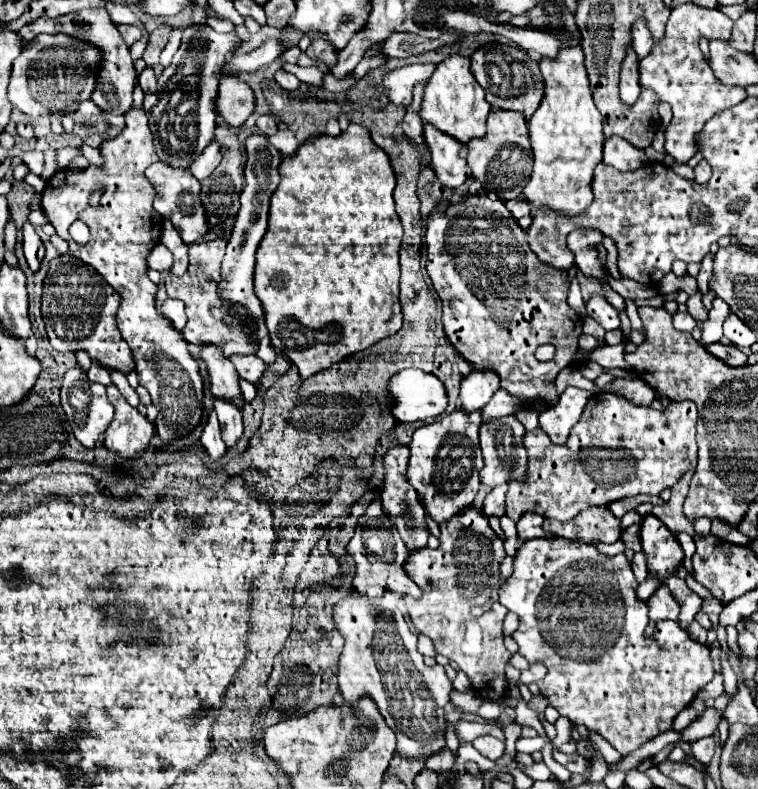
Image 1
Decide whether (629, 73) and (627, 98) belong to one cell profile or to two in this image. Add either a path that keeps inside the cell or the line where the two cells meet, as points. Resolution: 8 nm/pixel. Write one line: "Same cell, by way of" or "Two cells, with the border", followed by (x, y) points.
Same cell, by way of (632, 89)

